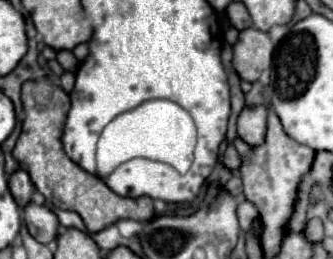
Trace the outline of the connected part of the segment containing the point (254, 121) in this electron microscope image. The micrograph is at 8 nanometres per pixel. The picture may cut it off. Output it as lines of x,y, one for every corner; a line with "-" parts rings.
243,107
237,119
237,135
249,145
261,145
265,141
265,123
267,123
267,107

